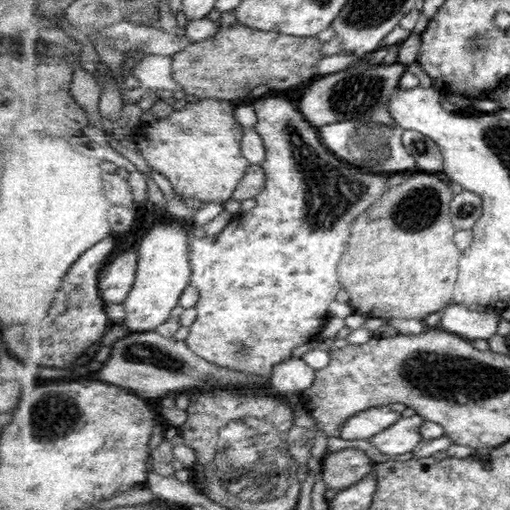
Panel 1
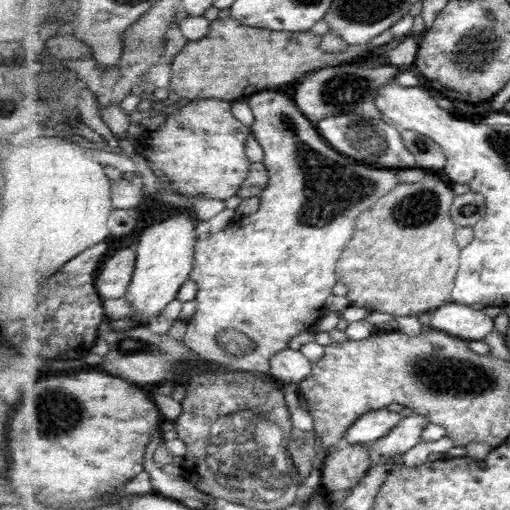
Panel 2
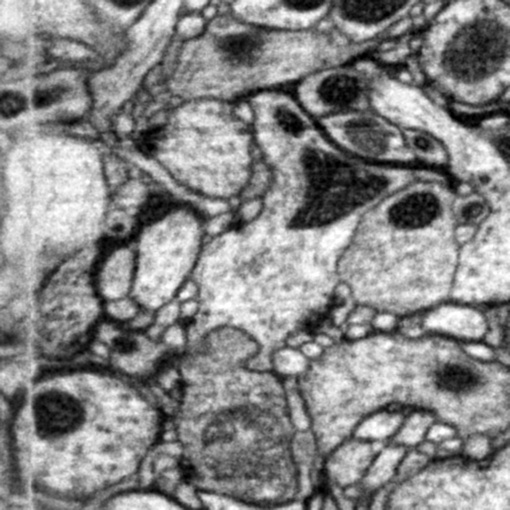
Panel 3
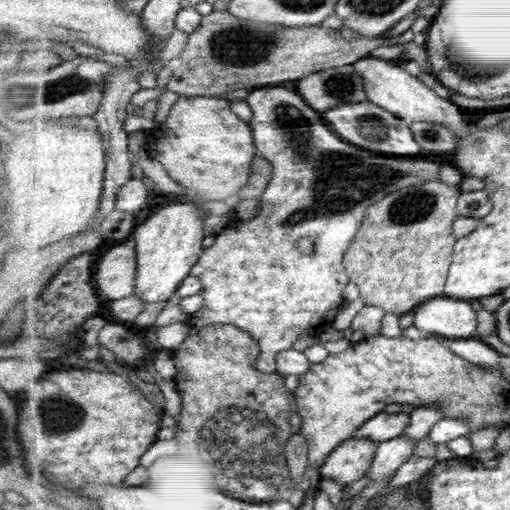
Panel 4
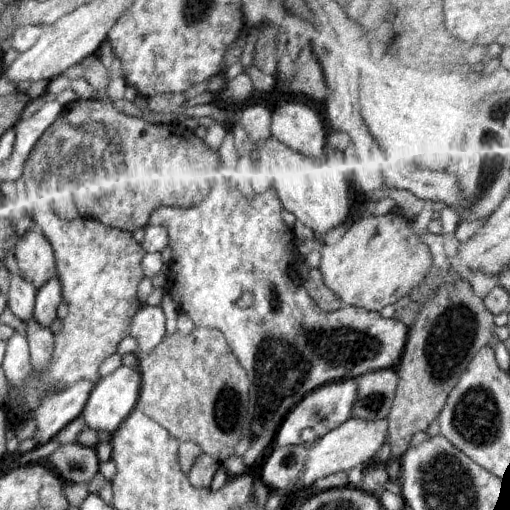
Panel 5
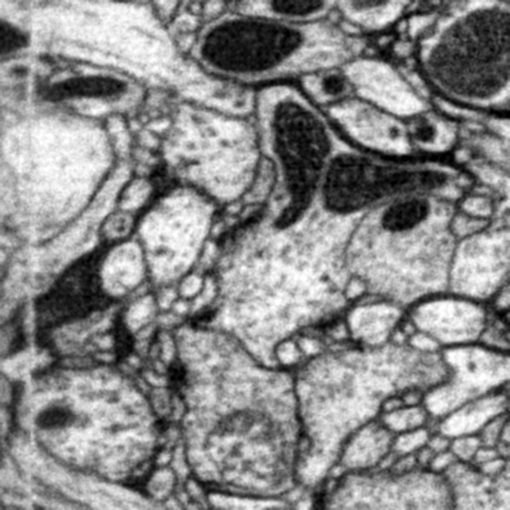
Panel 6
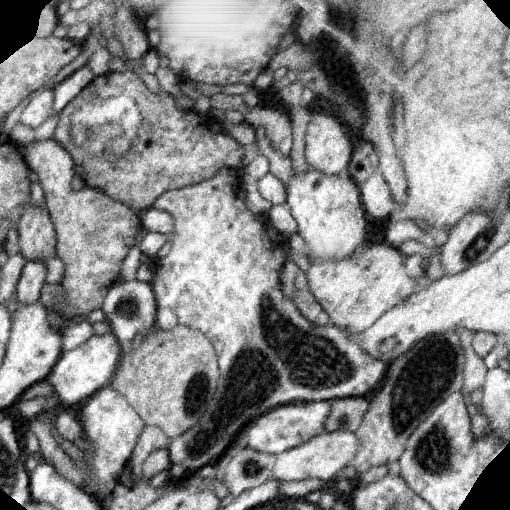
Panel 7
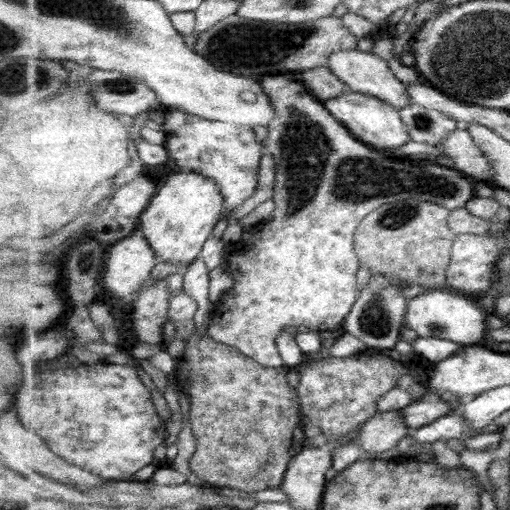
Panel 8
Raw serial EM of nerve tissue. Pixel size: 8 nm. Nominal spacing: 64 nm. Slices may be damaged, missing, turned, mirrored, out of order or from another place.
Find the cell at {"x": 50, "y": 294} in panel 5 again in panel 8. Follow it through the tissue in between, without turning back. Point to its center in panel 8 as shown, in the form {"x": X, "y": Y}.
{"x": 429, "y": 408}

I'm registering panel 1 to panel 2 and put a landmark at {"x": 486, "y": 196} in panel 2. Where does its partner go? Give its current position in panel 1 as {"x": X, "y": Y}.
{"x": 485, "y": 195}

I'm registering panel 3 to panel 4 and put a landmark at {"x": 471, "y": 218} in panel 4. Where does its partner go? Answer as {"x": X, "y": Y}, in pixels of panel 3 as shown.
{"x": 471, "y": 222}

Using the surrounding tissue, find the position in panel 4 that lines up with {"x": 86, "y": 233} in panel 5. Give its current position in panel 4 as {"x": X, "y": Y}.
{"x": 310, "y": 422}

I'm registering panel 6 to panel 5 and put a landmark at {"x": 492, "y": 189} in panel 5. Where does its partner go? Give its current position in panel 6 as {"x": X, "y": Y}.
{"x": 91, "y": 77}

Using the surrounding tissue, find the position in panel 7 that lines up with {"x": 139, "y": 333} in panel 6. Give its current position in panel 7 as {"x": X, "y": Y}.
{"x": 265, "y": 116}

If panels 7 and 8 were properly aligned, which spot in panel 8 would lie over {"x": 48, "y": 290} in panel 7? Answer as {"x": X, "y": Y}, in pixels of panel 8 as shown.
{"x": 411, "y": 396}

